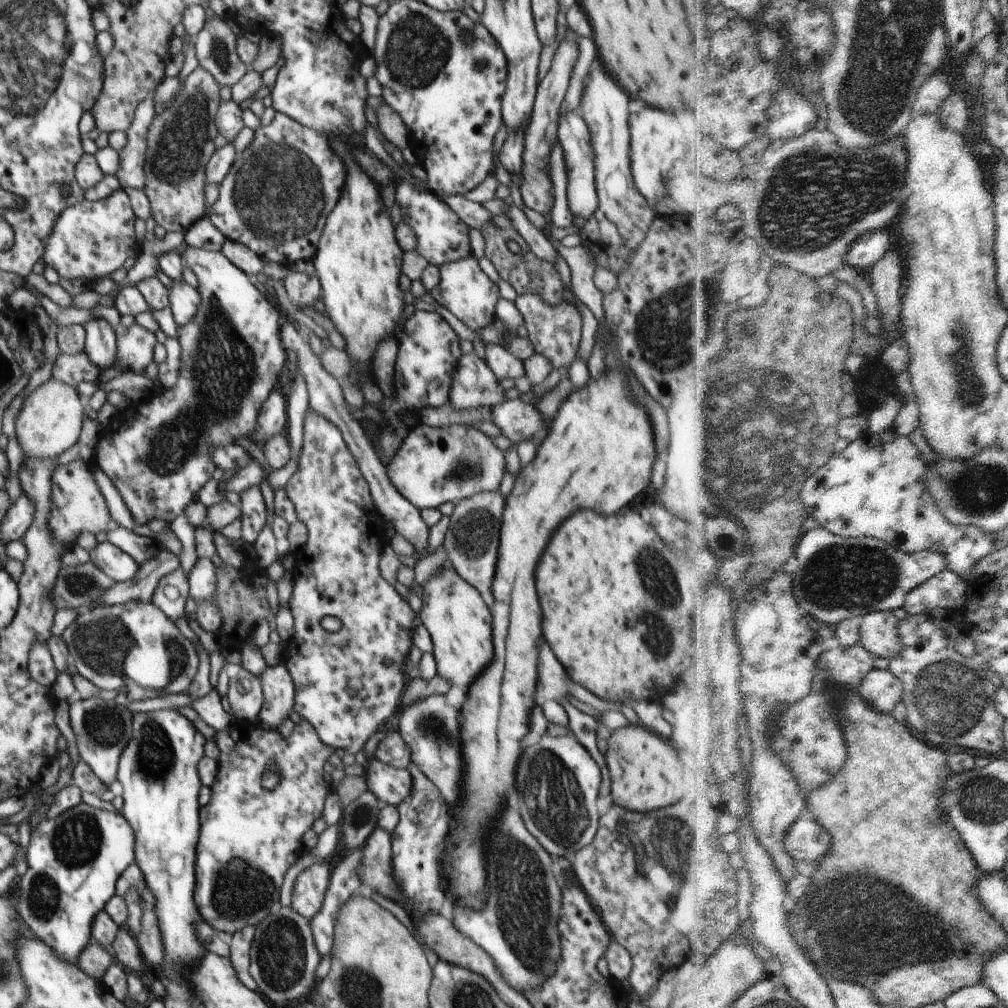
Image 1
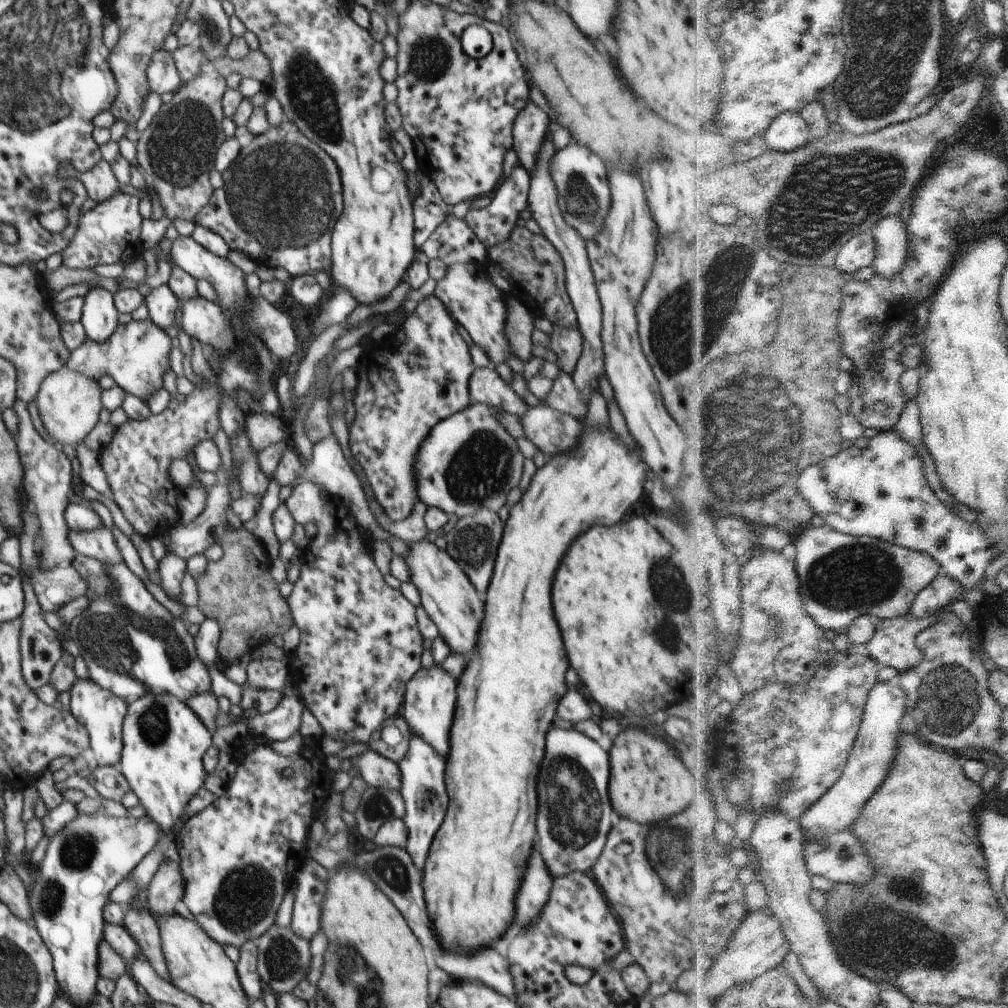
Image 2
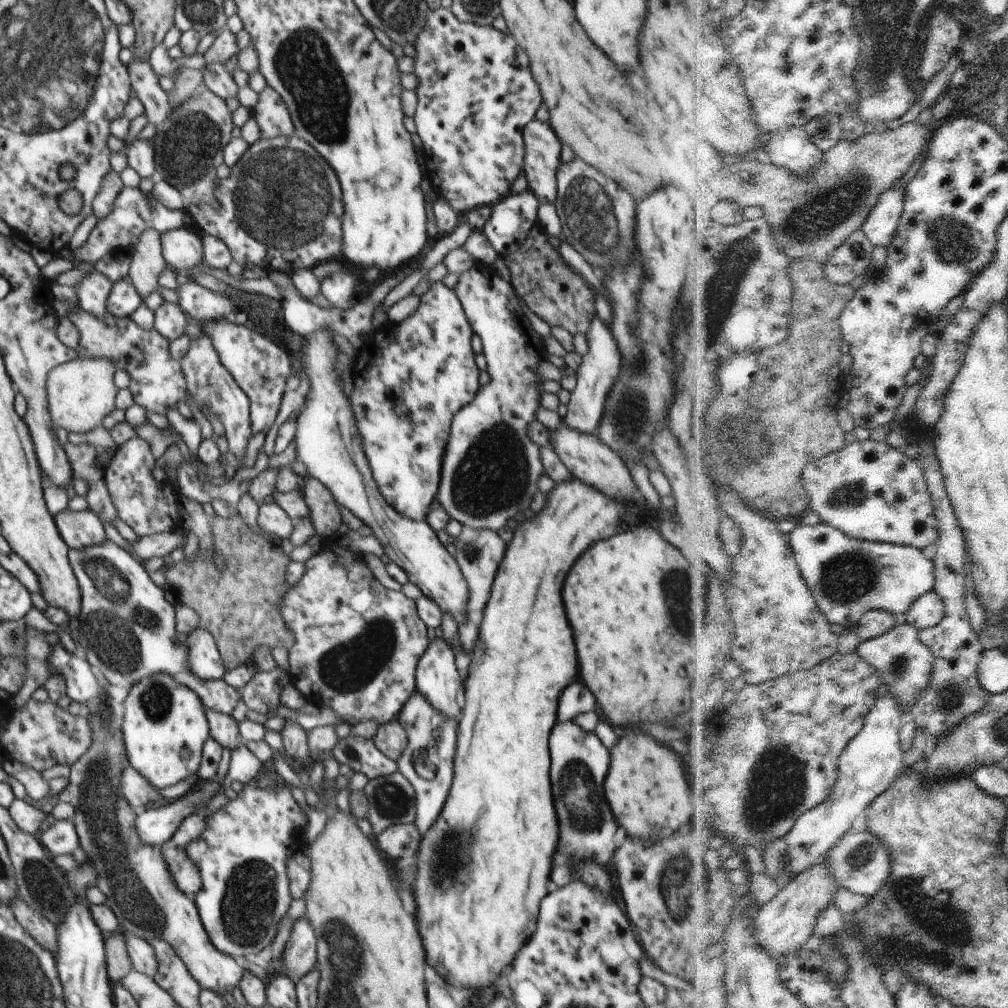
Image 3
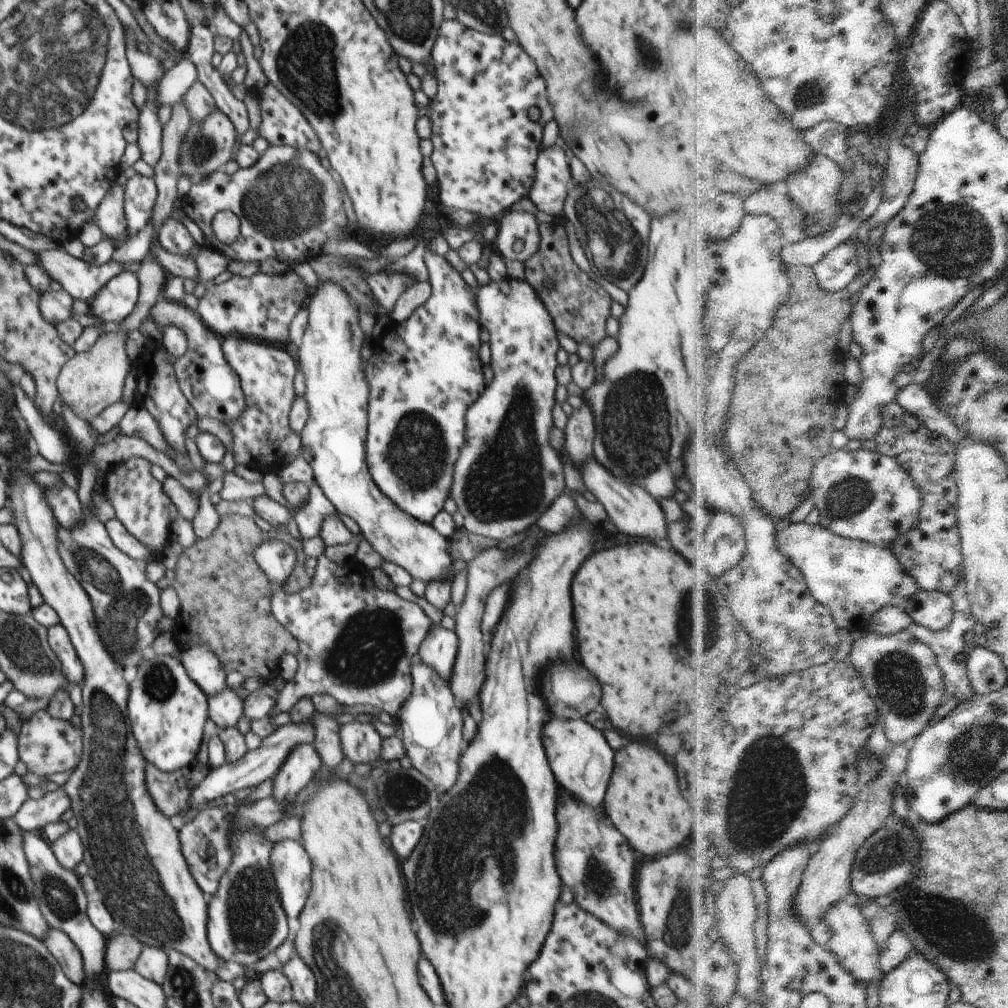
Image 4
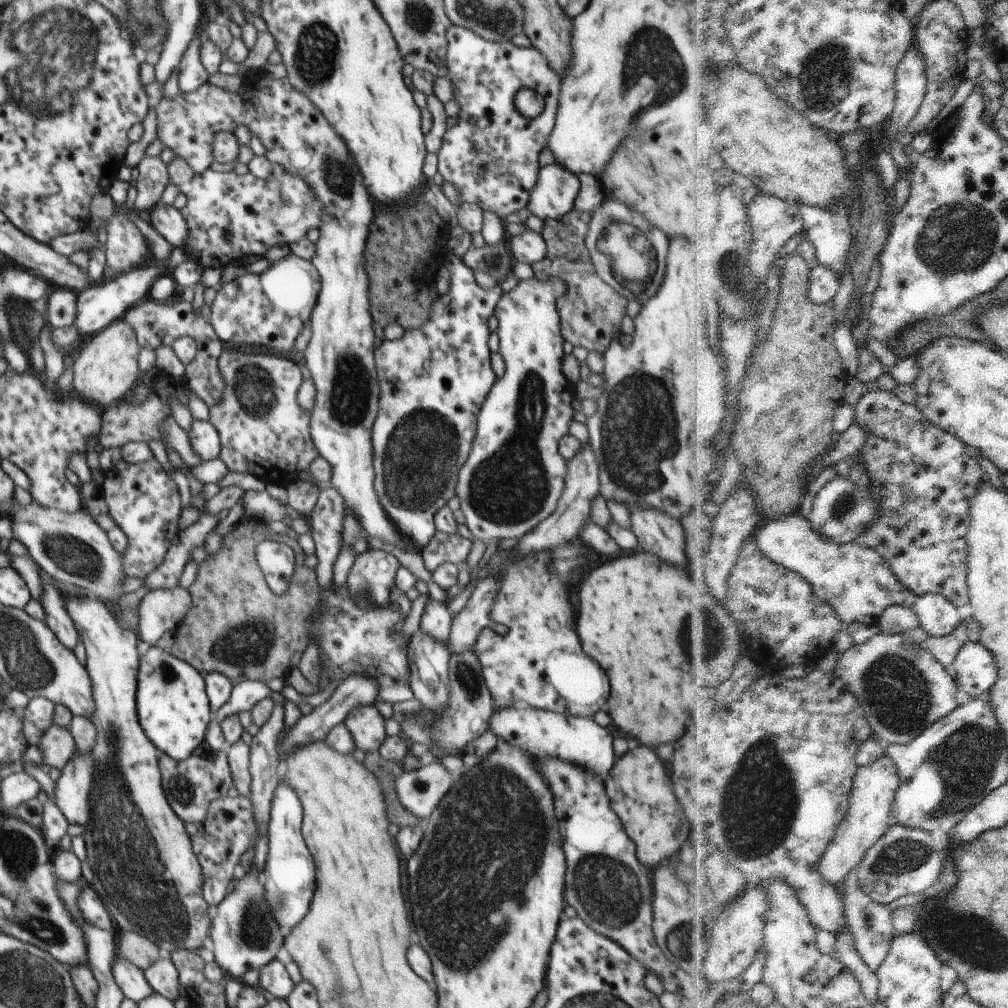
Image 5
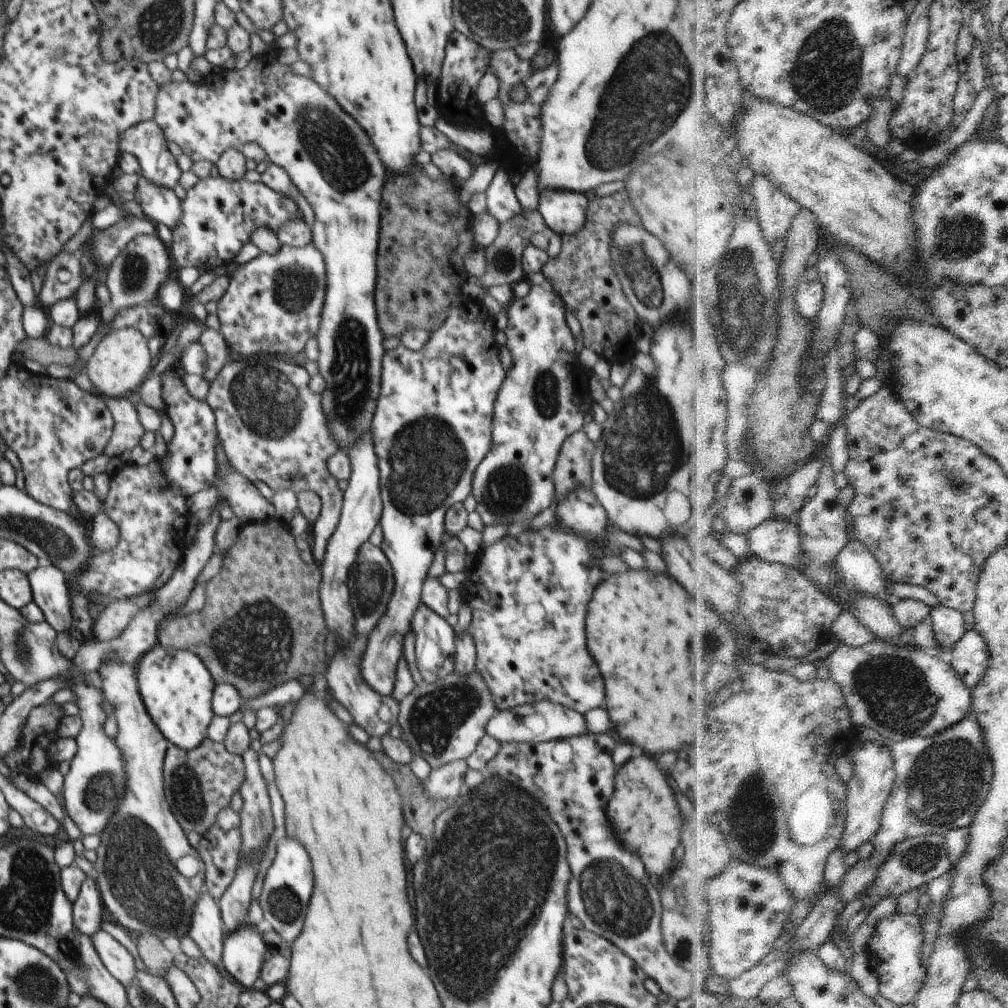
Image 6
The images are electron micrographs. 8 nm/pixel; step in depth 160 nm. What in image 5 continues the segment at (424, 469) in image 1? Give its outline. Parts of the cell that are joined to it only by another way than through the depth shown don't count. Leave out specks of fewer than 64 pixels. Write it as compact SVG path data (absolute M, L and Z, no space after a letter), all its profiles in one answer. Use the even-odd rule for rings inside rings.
M535 276L530 280L521 280L510 292L502 293L497 302L495 312L499 327L497 334L499 336L499 353L503 356L506 364L506 371L501 378L497 378L492 385L490 392L484 399L480 412L477 416L476 436L473 440L473 445L469 457L465 465L460 469L459 481L456 483L456 494L460 498L461 510L466 519L466 526L470 529L475 539L483 540L486 544L492 538L508 538L522 537L532 528L538 526L542 520L546 520L556 508L558 499L562 494L565 485L565 476L567 471L567 462L562 458L559 451L559 442L563 436L569 434L570 421L573 420L572 400L574 399L573 384L562 372L562 360L565 356L562 346L564 346L565 338L561 333L561 320L557 309L557 298L565 293L566 285L556 276L547 276L546 281L540 280L539 276Z

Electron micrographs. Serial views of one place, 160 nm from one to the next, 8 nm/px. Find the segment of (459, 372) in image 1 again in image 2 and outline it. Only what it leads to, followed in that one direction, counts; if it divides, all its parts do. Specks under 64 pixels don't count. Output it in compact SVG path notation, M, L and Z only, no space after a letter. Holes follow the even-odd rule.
M493 365L478 367L472 373L469 391L473 402L496 407L500 412L521 417L529 409L524 398L506 384Z

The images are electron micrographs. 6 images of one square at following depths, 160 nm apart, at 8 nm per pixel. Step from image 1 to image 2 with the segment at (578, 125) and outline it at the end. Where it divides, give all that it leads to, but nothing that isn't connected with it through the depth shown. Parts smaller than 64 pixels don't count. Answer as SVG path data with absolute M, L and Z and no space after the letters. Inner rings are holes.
M570 142L568 148L556 152L550 159L549 169L557 188L558 206L568 226L579 232L584 242L591 241L603 229L611 207L611 190L605 164L588 148Z

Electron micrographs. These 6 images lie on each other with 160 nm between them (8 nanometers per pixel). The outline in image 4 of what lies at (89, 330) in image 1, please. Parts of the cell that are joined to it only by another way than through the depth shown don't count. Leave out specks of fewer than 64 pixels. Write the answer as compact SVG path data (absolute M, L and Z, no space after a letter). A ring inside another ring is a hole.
M64 248L36 253L36 262L50 278L60 282L67 293L86 302L90 302L109 280L124 272L123 266L114 260L95 266Z

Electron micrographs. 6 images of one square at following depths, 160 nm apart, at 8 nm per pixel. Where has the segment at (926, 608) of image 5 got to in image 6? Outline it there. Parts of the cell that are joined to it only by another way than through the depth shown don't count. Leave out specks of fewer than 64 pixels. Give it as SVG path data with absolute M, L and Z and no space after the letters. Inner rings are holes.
M940 603L933 610L932 616L938 642L942 645L939 652L954 652L968 632L964 611Z

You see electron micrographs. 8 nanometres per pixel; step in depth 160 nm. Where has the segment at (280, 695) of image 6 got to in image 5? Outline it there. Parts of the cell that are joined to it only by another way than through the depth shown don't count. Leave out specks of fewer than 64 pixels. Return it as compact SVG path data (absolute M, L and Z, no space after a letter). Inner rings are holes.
M243 680L232 687L228 702L213 715L218 723L230 715L241 711L251 711L262 699L270 697L272 691L265 682L259 680Z

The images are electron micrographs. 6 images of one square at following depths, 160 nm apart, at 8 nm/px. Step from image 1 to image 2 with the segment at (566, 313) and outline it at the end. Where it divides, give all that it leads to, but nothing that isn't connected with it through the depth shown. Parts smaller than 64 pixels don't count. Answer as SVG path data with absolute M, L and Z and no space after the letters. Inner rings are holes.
M554 326L549 336L552 351L556 353L556 364L571 375L583 349L583 336L579 329L564 329Z

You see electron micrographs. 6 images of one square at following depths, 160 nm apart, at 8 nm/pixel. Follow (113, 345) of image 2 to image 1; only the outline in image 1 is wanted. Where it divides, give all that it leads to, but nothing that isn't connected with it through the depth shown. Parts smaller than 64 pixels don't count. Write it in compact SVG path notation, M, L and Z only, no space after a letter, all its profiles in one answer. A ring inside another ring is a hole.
M138 323L131 327L120 324L116 328L118 352L116 362L122 371L144 374L146 366L153 361L154 347L158 344L156 335ZM86 351L75 355L60 353L53 365L52 378L78 385L84 381L97 381L101 370L91 363Z

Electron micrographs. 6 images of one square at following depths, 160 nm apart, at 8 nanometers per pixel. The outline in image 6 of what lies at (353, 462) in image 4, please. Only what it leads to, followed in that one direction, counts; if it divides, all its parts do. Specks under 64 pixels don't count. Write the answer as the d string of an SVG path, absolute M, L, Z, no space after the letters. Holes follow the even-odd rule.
M259 57L250 60L244 70L231 72L218 69L199 83L189 80L165 83L159 88L153 120L164 132L166 140L176 143L193 163L208 160L216 164L222 152L228 148L241 151L246 142L258 144L270 162L286 170L294 188L312 206L315 215L311 230L313 244L324 256L326 270L326 294L315 337L318 342L316 361L320 376L326 382L320 400L338 450L348 452L356 438L371 430L380 396L381 363L385 352L385 336L380 331L376 315L375 287L380 196L388 173L376 148L372 146L372 140L368 134L364 134L360 124L350 114L346 114L340 104L312 78L295 74L291 66L278 61L270 62L264 68L264 60Z

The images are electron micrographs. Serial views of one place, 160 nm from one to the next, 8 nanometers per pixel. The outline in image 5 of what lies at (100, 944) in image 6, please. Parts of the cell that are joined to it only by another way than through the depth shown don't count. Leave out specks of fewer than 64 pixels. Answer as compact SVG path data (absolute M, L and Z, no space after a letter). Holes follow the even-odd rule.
M115 952L111 971L116 984L122 990L126 999L135 1003L148 998L153 993L153 988L146 980L145 974L132 962L123 959Z

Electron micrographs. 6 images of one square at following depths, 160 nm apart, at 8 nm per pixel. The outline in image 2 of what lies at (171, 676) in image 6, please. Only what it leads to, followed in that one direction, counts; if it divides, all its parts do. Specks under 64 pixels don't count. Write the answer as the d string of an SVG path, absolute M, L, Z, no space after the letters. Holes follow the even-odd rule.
M152 692L144 694L135 702L127 705L123 722L123 751L121 752L121 774L129 782L131 790L138 796L147 815L162 829L163 834L175 830L177 836L183 829L182 814L188 801L204 785L207 770L203 765L203 756L212 746L212 732L198 718L198 715L179 698L168 693Z

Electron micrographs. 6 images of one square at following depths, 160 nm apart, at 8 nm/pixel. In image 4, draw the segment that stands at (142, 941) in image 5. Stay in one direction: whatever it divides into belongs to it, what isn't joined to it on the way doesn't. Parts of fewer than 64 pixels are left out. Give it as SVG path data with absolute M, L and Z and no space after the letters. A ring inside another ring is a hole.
M115 931L107 939L107 951L105 954L106 971L134 969L143 947L144 944L135 936Z

